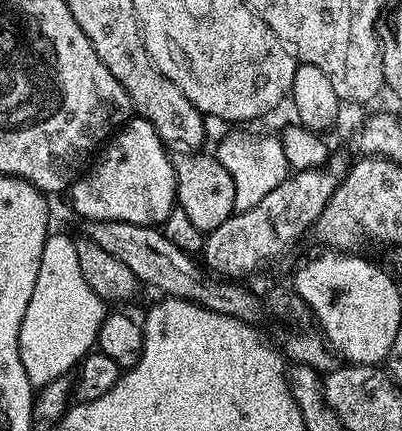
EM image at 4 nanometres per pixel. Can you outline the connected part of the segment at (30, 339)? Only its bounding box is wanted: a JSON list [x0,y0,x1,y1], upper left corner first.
[20,232,105,387]

